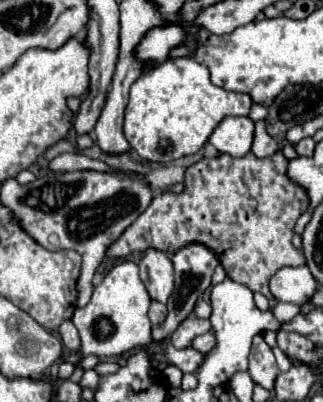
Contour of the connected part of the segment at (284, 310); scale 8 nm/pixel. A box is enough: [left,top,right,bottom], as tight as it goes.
[274,302,300,322]

